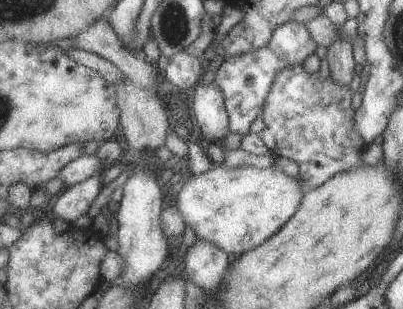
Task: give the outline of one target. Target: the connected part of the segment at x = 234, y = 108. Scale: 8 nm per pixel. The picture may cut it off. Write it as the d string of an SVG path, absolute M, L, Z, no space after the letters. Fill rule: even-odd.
M290 21L276 27L266 41L266 45L256 47L252 51L232 55L224 60L216 69L214 81L218 81L220 93L225 97L225 111L229 123L229 131L244 136L248 133L250 124L262 112L264 99L270 91L270 85L276 77L276 71L288 65L300 65L305 57L315 53L317 44L308 35L304 23Z

